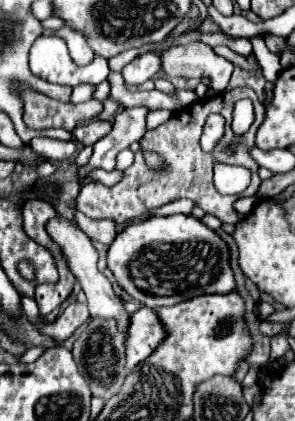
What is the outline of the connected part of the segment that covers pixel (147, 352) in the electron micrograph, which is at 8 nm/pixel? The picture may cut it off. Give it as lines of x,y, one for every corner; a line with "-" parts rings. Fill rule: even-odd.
140,307
130,319
126,335
126,369
132,371
138,363
148,359
166,337
168,331
164,329
162,321
158,321
156,311

